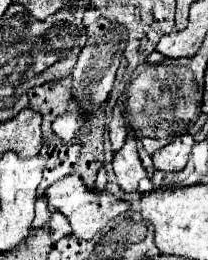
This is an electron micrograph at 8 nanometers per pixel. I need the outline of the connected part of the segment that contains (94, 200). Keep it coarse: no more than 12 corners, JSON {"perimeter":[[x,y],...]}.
{"perimeter":[[69,174],[45,190],[73,236],[91,240],[131,204]]}

